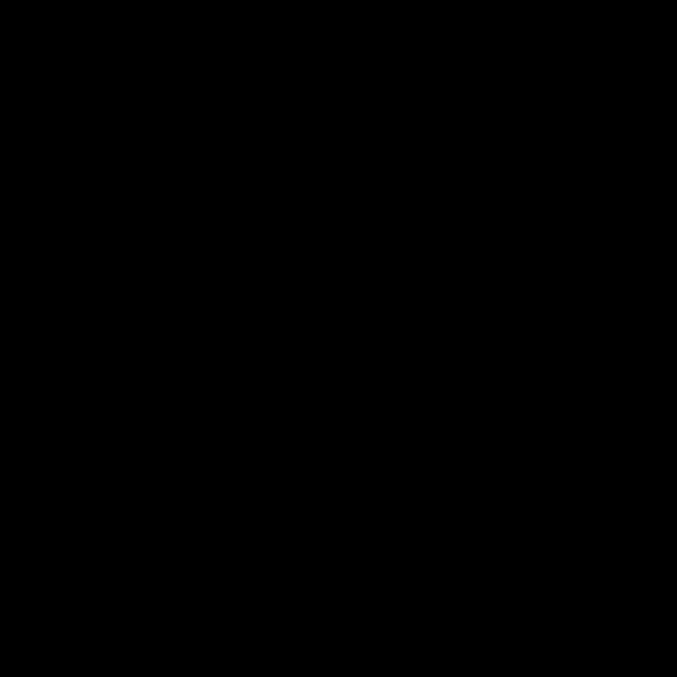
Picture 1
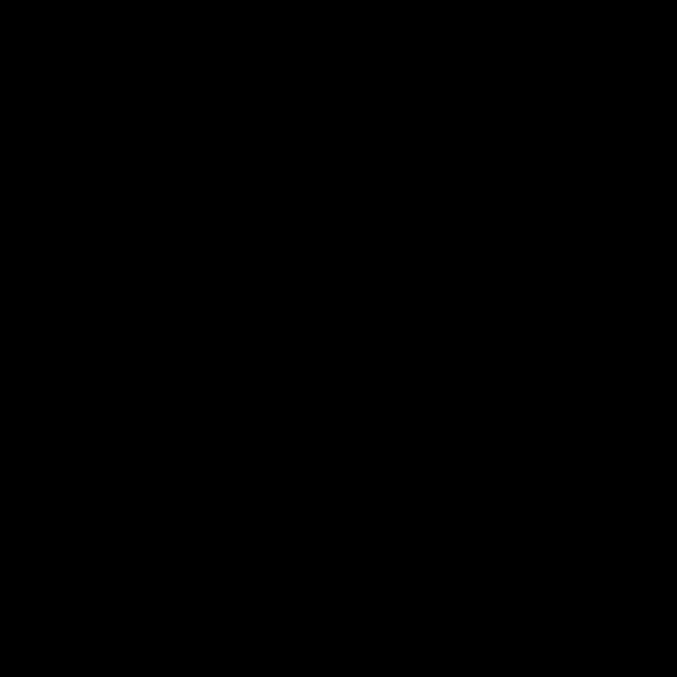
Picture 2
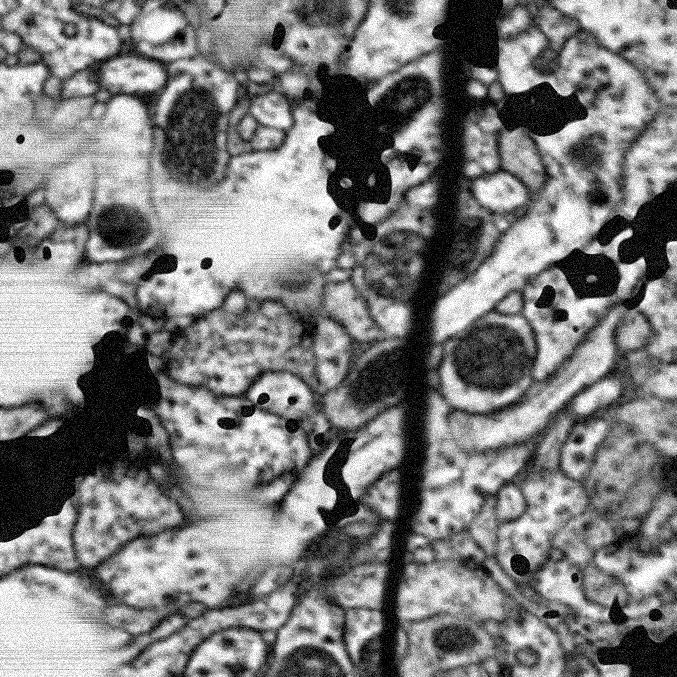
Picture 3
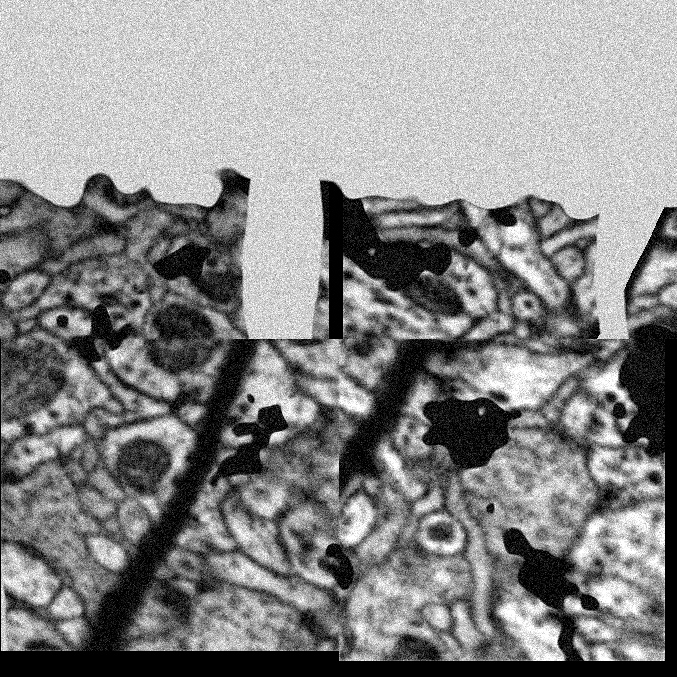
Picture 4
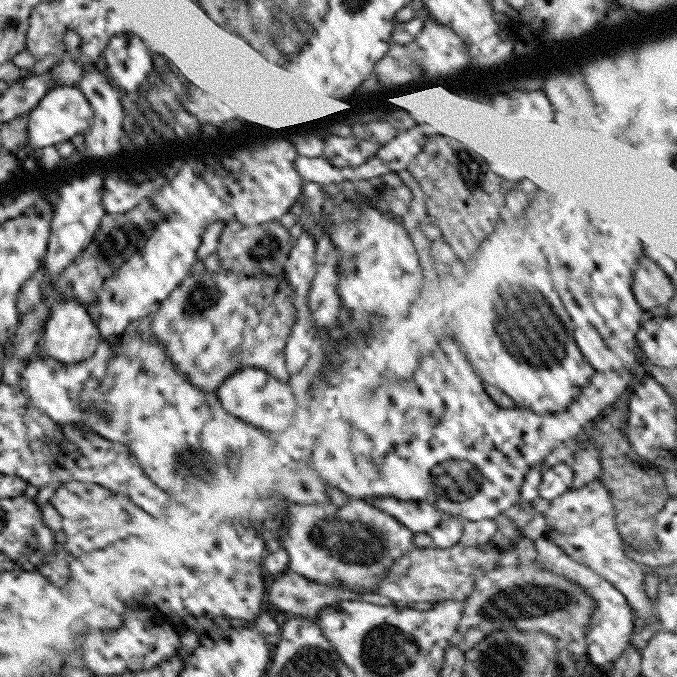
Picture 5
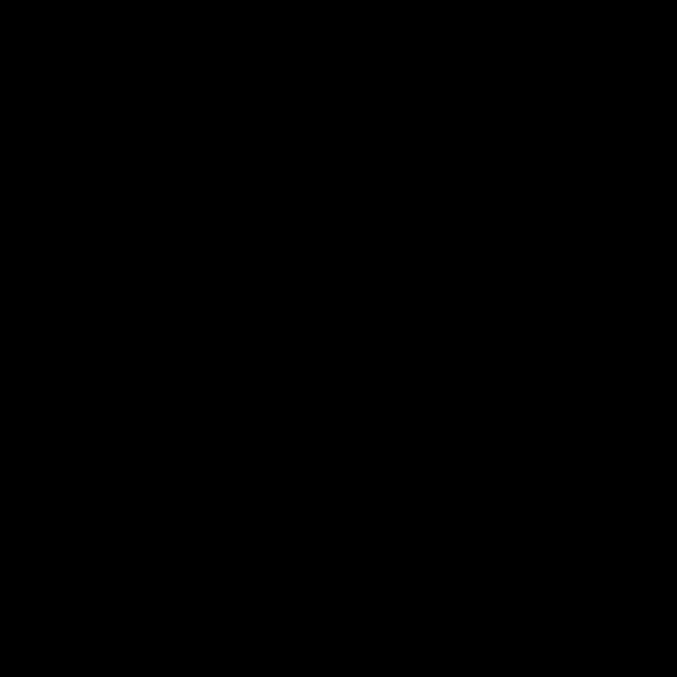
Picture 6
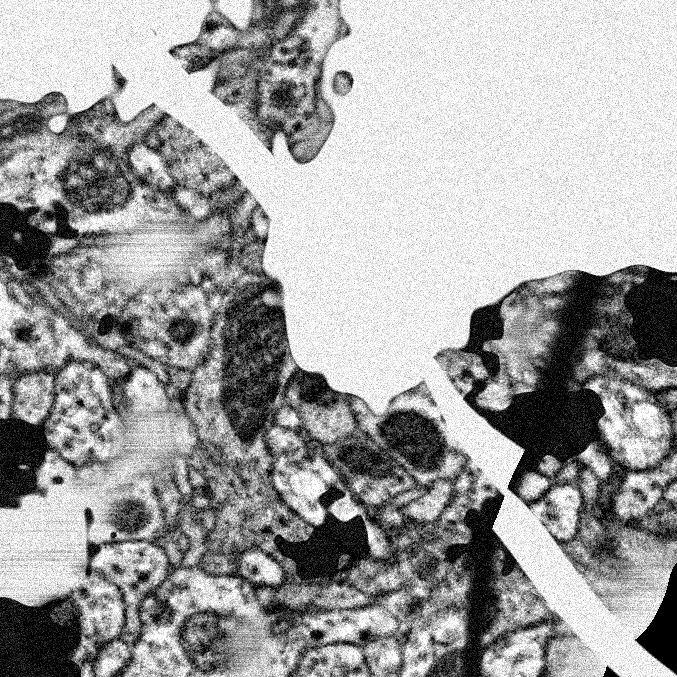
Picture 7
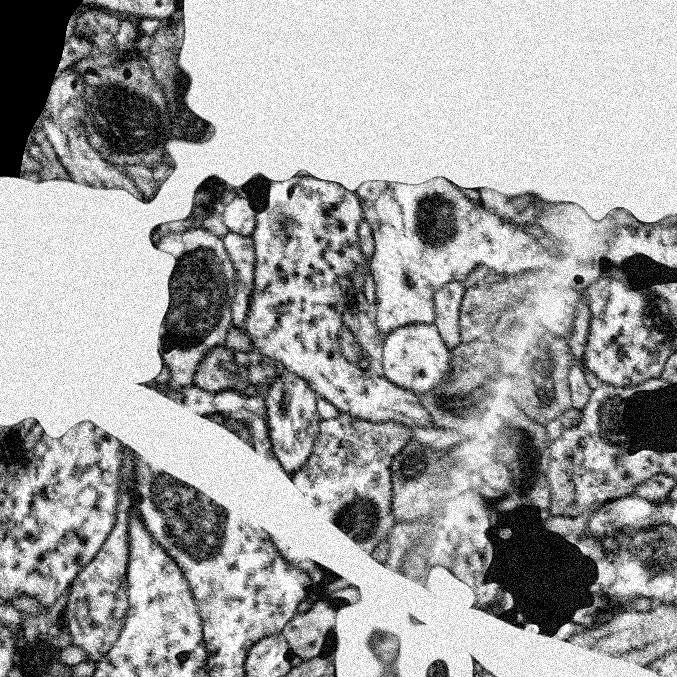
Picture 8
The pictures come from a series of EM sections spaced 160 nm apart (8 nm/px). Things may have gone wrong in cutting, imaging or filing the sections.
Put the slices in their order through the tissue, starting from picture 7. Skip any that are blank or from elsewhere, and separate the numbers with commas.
7, 4, 8, 5, 3

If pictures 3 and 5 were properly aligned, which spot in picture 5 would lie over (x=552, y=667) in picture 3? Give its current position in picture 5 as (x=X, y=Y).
(x=621, y=622)

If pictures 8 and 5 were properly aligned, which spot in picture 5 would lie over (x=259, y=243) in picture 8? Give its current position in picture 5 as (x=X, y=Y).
(x=427, y=494)

